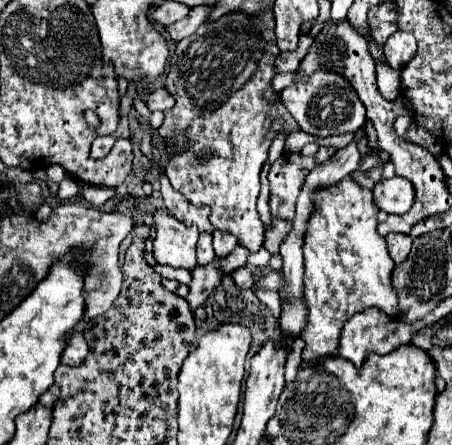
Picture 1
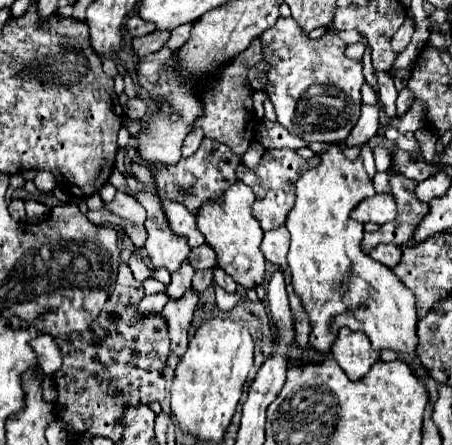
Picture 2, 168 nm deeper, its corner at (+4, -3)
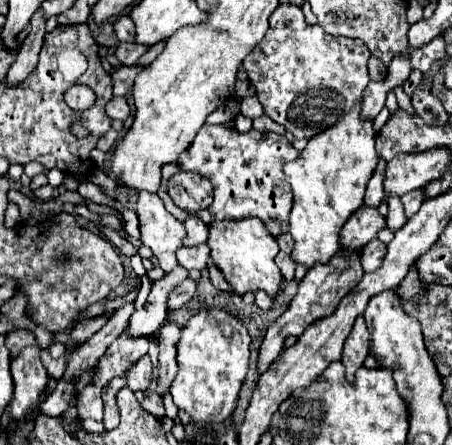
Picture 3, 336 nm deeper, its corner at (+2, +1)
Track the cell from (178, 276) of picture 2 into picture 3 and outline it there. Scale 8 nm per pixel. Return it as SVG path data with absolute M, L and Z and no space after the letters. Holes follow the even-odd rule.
M178 264L172 272L164 274L164 278L154 282L144 308L134 312L130 318L128 328L130 328L132 336L150 336L152 332L156 332L162 326L162 322L166 320L166 314L168 314L168 296L176 288L176 284L180 284L182 280L188 278L188 274L190 272L186 268L180 268L180 264Z

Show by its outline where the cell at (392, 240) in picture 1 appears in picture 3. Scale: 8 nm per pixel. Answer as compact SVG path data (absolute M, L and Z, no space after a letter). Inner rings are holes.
M376 238L370 240L370 244L366 244L364 252L362 252L364 272L374 272L376 268L380 268L384 254L386 254L386 244L380 242L380 240L376 240Z

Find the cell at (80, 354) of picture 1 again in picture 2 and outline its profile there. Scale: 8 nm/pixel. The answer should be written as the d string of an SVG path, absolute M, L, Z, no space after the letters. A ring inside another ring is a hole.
M40 334L30 342L30 346L36 352L36 360L38 360L38 366L42 368L42 372L52 376L58 370L58 366L62 364L56 340L50 334Z

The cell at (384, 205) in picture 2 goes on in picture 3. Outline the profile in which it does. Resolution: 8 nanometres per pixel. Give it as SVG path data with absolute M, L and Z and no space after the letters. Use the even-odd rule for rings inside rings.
M362 206L344 224L344 228L340 232L342 246L348 248L348 250L360 250L372 238L376 238L378 230L384 228L384 226L386 226L386 218L378 212L378 208L374 208L374 206Z

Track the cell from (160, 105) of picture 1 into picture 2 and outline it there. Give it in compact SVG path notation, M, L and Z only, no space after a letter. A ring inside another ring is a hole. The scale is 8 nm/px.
M132 98L132 100L128 100L126 110L124 110L124 116L126 116L126 118L140 120L140 118L144 118L144 114L146 114L146 104L144 104L140 98Z

